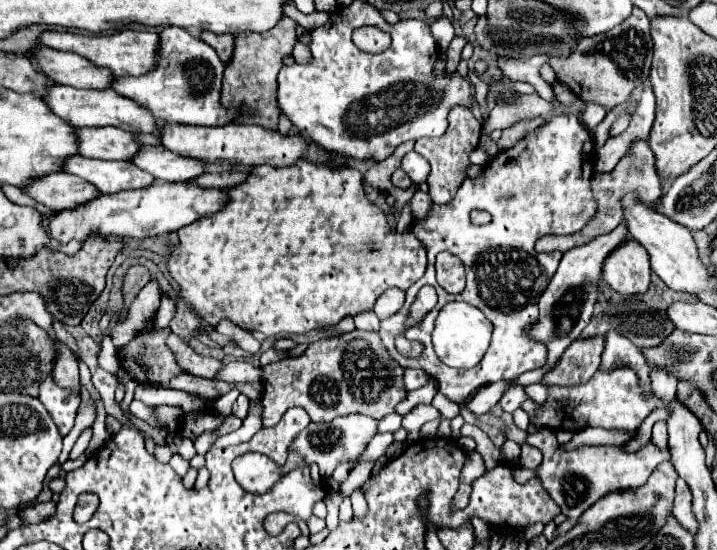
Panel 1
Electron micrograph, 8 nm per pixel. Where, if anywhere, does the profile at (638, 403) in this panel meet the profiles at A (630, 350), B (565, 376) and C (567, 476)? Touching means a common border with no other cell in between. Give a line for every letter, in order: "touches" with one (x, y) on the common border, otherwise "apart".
A: touches (635, 373)
B: touches (574, 384)
C: touches (548, 428)

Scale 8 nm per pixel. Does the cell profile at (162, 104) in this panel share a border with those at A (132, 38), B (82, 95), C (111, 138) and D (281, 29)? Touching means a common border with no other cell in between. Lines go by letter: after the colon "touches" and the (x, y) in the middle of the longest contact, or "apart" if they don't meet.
A: touches (146, 71)
B: touches (136, 103)
C: apart
D: touches (220, 95)

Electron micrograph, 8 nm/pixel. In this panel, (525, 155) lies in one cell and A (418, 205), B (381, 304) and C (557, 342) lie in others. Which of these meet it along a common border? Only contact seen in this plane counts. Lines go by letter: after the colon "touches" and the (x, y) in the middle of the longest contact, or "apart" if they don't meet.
A: touches (426, 213)
B: touches (398, 309)
C: touches (538, 317)

